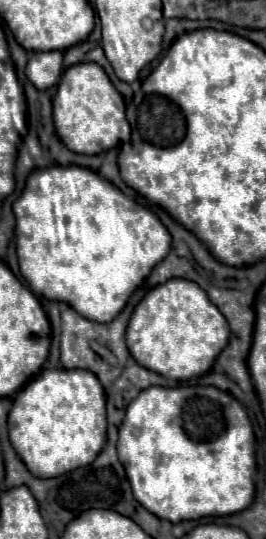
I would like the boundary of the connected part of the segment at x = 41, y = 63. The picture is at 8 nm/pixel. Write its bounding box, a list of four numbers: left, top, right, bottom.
[26,52,62,90]

